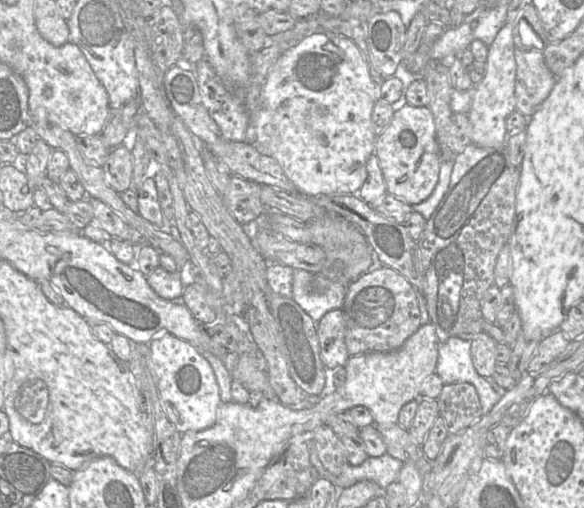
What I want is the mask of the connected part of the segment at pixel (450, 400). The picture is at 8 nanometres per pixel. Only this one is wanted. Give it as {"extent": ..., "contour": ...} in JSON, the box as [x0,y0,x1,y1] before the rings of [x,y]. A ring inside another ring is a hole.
{"extent":[437,383,482,434],"contour":[[[470,383],[444,385],[437,401],[448,434],[462,432],[482,416],[478,393]]]}

